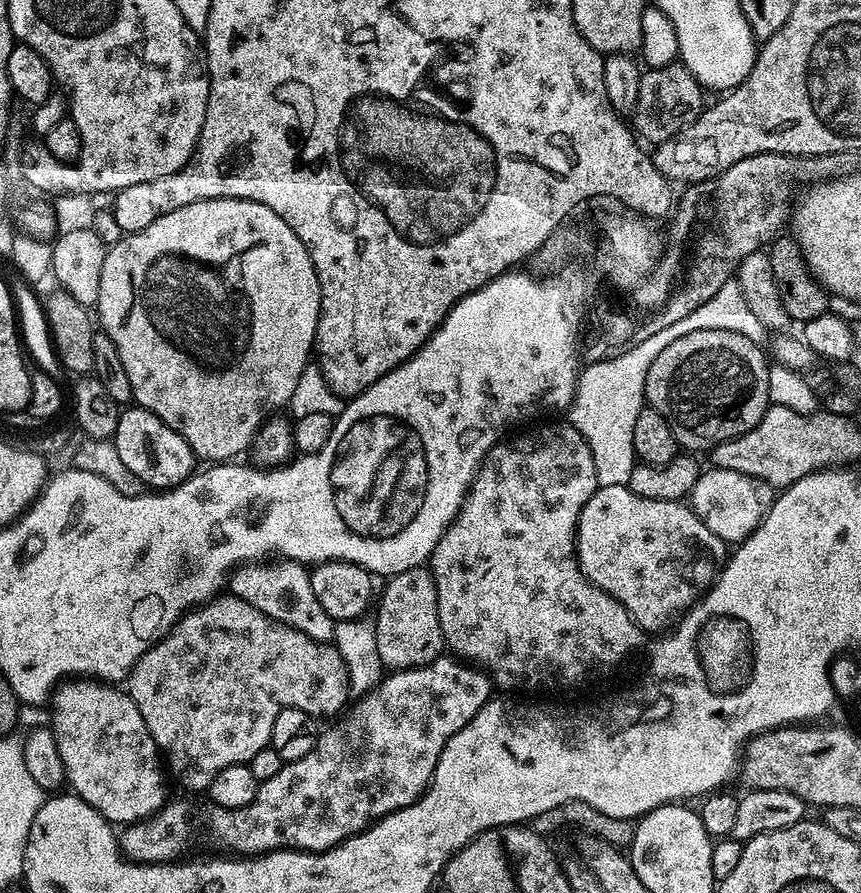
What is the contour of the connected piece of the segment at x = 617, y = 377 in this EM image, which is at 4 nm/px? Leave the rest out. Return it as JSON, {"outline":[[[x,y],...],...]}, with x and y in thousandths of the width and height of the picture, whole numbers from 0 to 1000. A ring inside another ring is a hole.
{"outline":[[[851,311],[843,316],[843,320],[836,321],[829,329],[829,334],[825,334],[825,338],[815,338],[815,343],[811,343],[811,347],[801,347],[801,352],[797,352],[797,356],[782,361],[778,365],[772,365],[761,374],[738,382],[733,390],[726,390],[722,396],[718,396],[713,401],[688,403],[677,409],[669,428],[669,440],[657,458],[657,465],[660,465],[657,470],[659,474],[666,475],[671,482],[671,486],[676,486],[676,490],[681,490],[681,499],[685,499],[685,508],[690,513],[692,541],[696,545],[722,544],[724,542],[729,543],[732,540],[732,531],[741,518],[736,504],[736,473],[750,455],[748,447],[750,419],[755,414],[755,410],[760,410],[760,401],[764,401],[764,396],[769,396],[769,392],[774,392],[774,387],[778,387],[778,383],[792,378],[792,374],[806,374],[806,370],[852,370],[852,374],[862,374],[866,378],[871,378],[871,383],[880,386],[886,386],[890,381],[890,368],[885,365],[885,361],[880,361],[880,355],[871,348],[871,343],[866,343],[862,320],[857,320],[857,316]]]}

